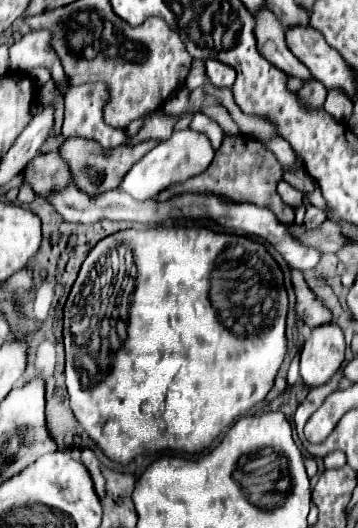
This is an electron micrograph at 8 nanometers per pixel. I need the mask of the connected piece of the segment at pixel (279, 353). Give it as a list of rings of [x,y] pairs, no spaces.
[[[158,226],[152,230],[124,230],[118,234],[112,234],[104,240],[100,240],[92,252],[88,254],[88,258],[84,260],[80,274],[72,286],[72,292],[68,296],[68,302],[64,306],[64,346],[66,346],[66,388],[68,388],[68,396],[70,396],[70,406],[72,412],[78,420],[78,424],[84,428],[84,432],[94,440],[94,444],[104,452],[104,456],[108,456],[110,460],[128,466],[136,456],[148,454],[148,452],[158,452],[158,450],[172,450],[186,452],[194,455],[198,452],[204,452],[210,448],[210,444],[222,434],[226,432],[236,418],[244,416],[252,406],[256,406],[258,402],[262,402],[266,398],[266,394],[270,392],[274,378],[278,373],[278,368],[284,360],[286,354],[286,332],[284,330],[264,330],[262,336],[258,338],[240,338],[234,336],[230,329],[224,327],[220,320],[214,318],[214,307],[210,300],[206,298],[206,290],[210,284],[210,274],[214,268],[214,256],[218,256],[226,246],[244,246],[248,252],[252,250],[252,254],[256,256],[264,256],[268,262],[270,272],[280,272],[278,264],[270,258],[270,254],[266,254],[266,248],[260,242],[250,242],[248,238],[238,238],[238,236],[230,236],[230,234],[214,234],[208,228],[198,228],[198,226],[190,226],[190,228],[178,228],[178,226]]]

